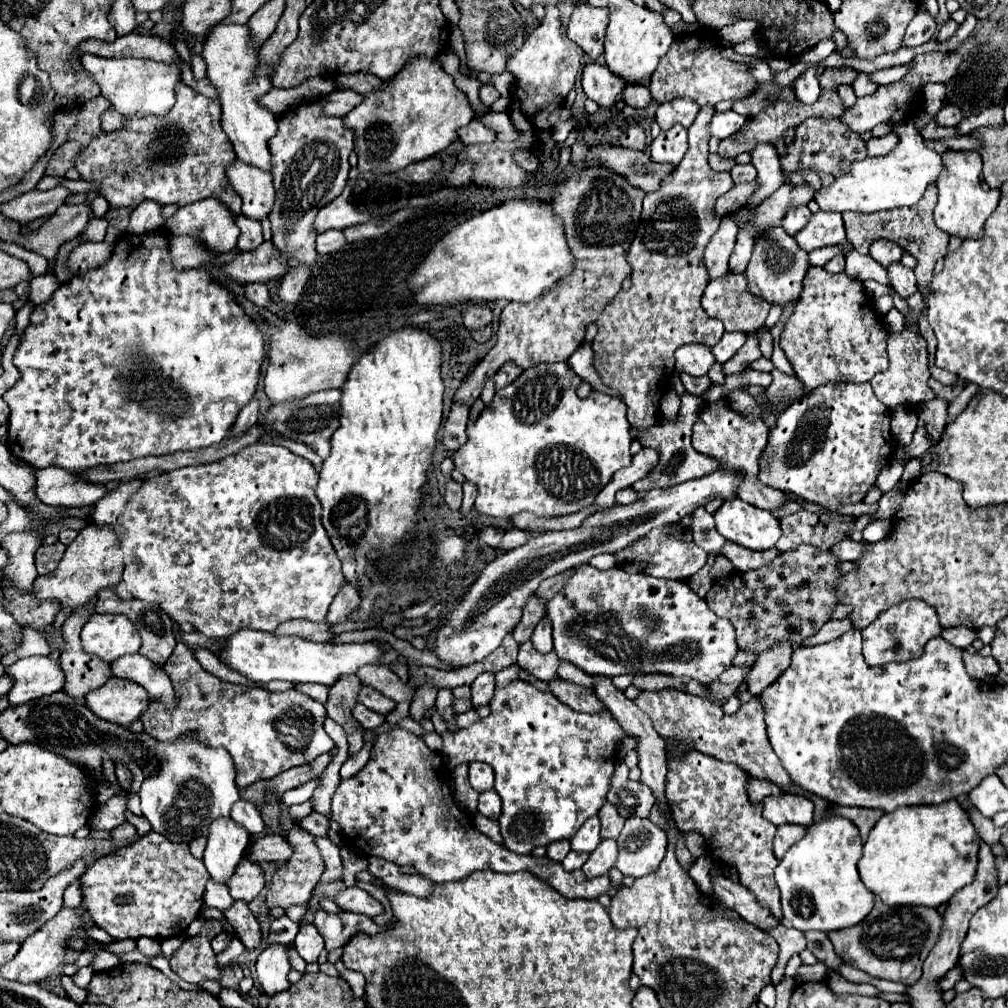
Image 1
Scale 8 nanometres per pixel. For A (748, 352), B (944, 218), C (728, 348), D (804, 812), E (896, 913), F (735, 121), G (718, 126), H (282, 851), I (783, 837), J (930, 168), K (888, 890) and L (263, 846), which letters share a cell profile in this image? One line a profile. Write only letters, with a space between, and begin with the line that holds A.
A
B
C
D
E
F G
H L
I
J
K

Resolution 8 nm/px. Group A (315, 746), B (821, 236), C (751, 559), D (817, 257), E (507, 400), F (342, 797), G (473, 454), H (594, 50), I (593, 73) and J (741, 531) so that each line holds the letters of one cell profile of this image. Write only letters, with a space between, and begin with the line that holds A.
A
B
C
D
E G
F
H
I
J

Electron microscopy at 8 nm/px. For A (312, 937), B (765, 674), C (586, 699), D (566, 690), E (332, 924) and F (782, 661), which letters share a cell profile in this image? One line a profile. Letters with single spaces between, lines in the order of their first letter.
A
B F
C D
E

